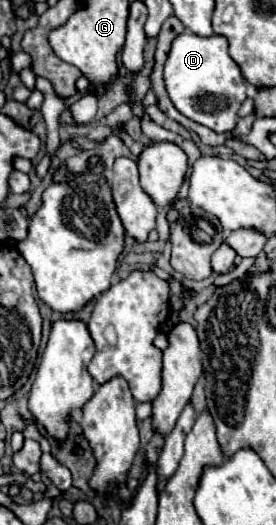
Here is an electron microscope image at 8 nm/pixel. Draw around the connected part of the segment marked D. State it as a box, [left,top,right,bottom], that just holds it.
[163,31,247,133]

